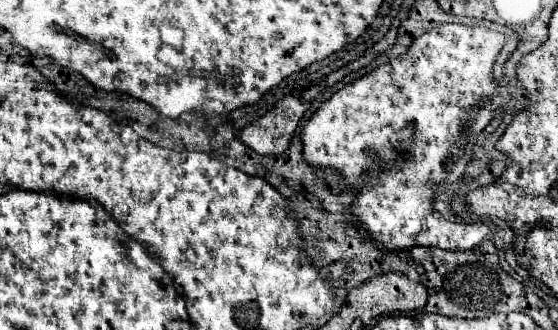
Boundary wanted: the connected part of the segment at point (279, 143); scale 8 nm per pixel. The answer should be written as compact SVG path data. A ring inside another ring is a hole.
M288 94L258 122L246 126L238 138L258 154L282 154L292 142L298 122L306 112L306 104L310 102Z

